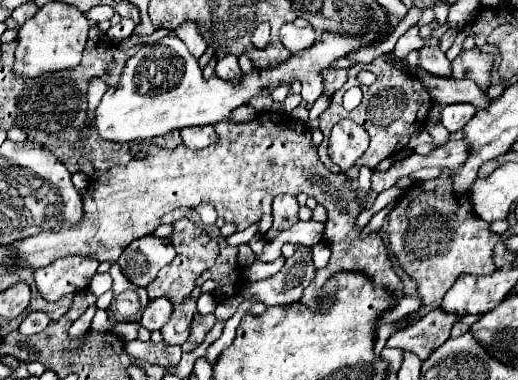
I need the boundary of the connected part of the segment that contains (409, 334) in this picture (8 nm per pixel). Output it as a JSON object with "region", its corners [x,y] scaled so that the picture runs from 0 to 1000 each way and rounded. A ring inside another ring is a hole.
{"region":[[[836,816],[797,858],[755,879],[743,911],[793,921],[813,947],[824,947],[836,921],[844,921],[855,900],[863,900],[871,858],[882,837],[886,832],[859,832],[859,821],[851,816]]]}

